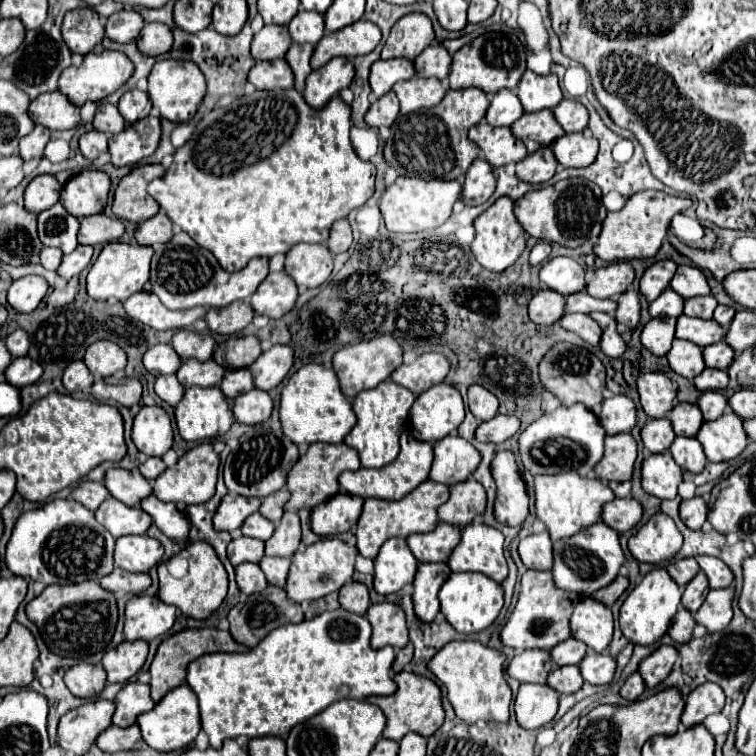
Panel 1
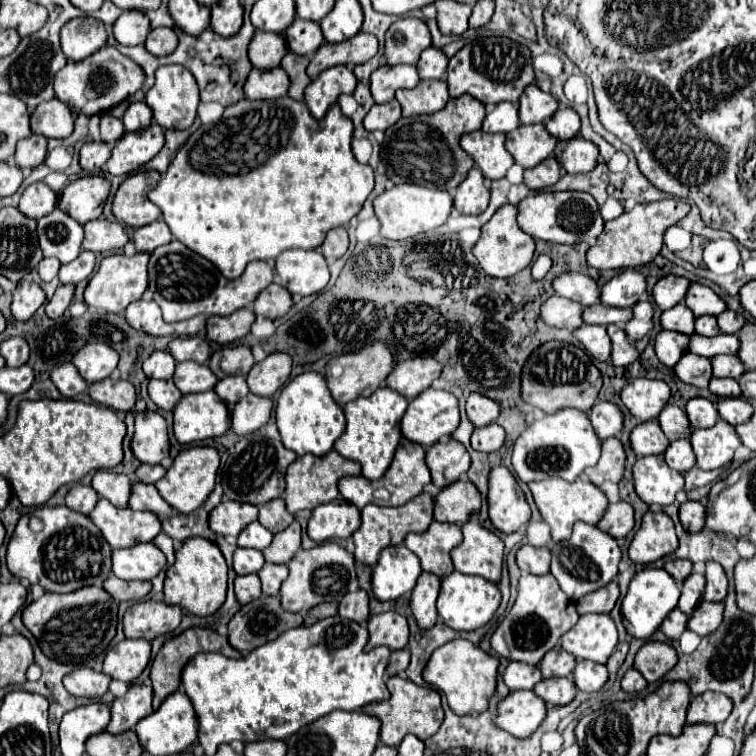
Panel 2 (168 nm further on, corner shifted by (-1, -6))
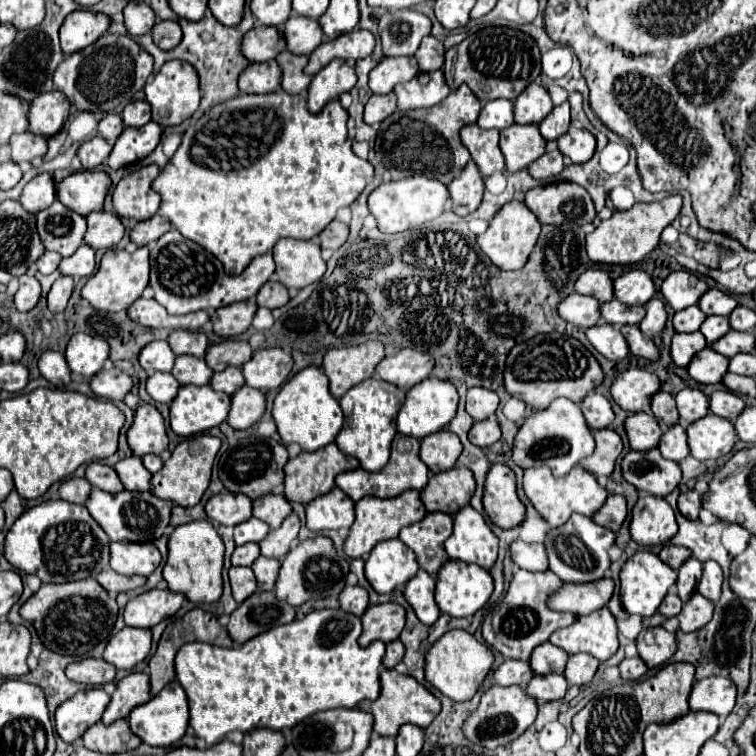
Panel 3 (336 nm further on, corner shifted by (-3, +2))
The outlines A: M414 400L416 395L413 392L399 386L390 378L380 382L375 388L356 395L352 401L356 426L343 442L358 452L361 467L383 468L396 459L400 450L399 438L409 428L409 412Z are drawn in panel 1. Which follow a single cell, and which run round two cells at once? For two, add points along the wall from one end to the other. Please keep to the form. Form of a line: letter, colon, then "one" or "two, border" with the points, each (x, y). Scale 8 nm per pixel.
A: one

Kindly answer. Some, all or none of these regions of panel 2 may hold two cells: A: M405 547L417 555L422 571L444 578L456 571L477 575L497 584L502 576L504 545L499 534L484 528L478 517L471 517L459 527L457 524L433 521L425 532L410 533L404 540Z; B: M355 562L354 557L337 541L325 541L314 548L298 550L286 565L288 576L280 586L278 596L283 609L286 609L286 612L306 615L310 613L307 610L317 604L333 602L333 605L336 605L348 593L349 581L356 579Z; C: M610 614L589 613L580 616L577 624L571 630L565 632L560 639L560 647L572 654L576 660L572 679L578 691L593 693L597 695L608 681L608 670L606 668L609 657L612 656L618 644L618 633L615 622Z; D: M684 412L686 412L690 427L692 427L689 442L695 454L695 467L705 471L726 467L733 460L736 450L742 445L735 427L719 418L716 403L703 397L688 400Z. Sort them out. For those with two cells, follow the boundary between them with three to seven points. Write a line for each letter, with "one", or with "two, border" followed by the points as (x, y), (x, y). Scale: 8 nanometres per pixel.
A: two, border (461, 527), (461, 541), (449, 553), (454, 570)
B: one
C: two, border (576, 661), (583, 658), (605, 665)
D: two, border (720, 419), (709, 427), (692, 429)

